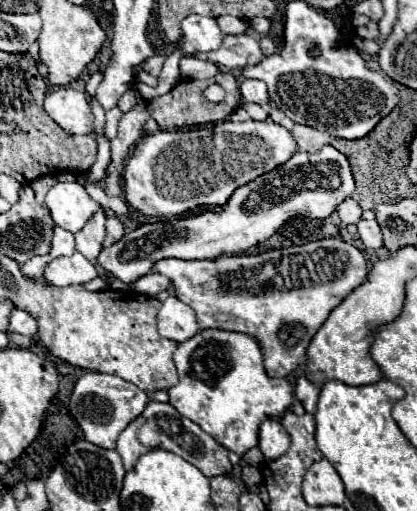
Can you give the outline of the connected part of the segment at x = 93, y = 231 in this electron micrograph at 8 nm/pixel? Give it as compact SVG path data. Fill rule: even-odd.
M99 211L89 219L85 229L81 229L81 233L75 235L75 249L95 265L103 249L103 239L105 239L105 215Z

